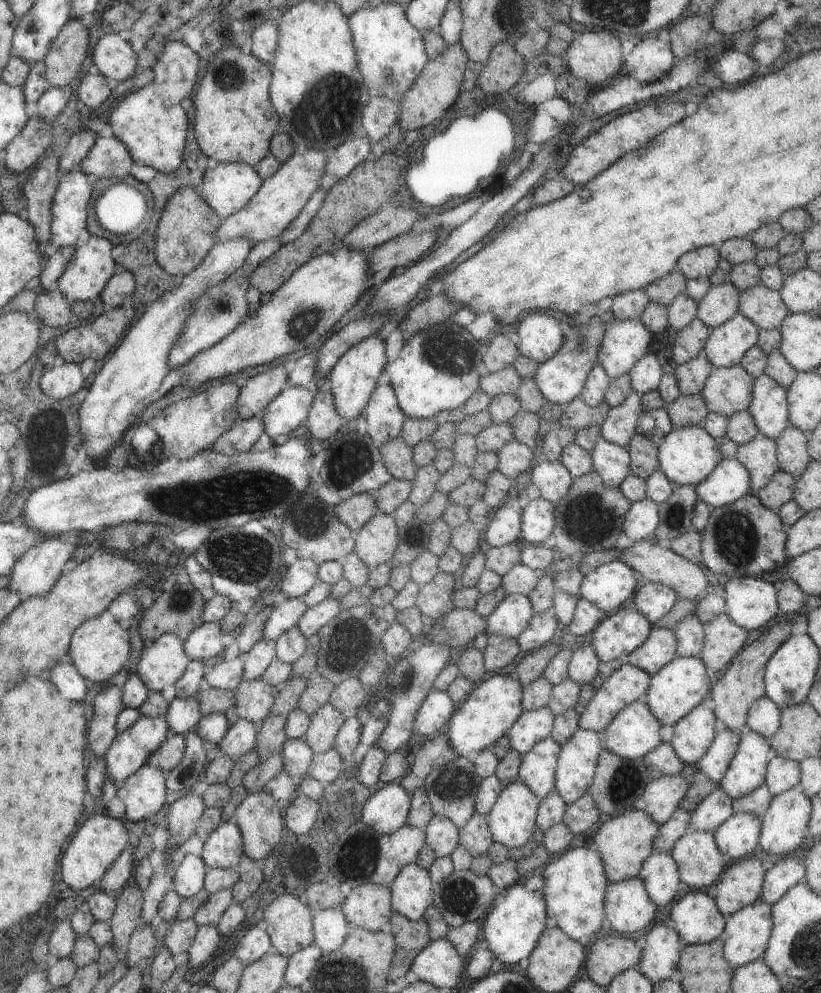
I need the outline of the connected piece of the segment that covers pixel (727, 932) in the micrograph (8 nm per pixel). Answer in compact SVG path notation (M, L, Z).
M759 898L726 917L718 939L722 942L722 955L727 964L735 969L759 958L771 927L770 904Z

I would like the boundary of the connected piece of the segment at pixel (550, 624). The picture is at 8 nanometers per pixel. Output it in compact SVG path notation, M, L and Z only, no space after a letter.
M550 609L542 613L533 613L525 630L517 636L516 641L521 650L532 651L547 642L562 637L562 628Z

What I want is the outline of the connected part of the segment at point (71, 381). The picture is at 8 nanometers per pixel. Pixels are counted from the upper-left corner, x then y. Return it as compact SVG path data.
M63 363L60 366L48 368L38 378L38 387L52 399L66 399L77 392L83 384L83 376L78 363Z

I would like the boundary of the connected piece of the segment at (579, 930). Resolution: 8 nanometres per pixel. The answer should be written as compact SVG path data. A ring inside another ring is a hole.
M587 844L563 850L551 862L544 864L540 874L545 878L538 892L544 898L546 928L560 928L568 938L576 941L581 936L596 934L603 922L603 895L609 883L599 853L589 849Z

